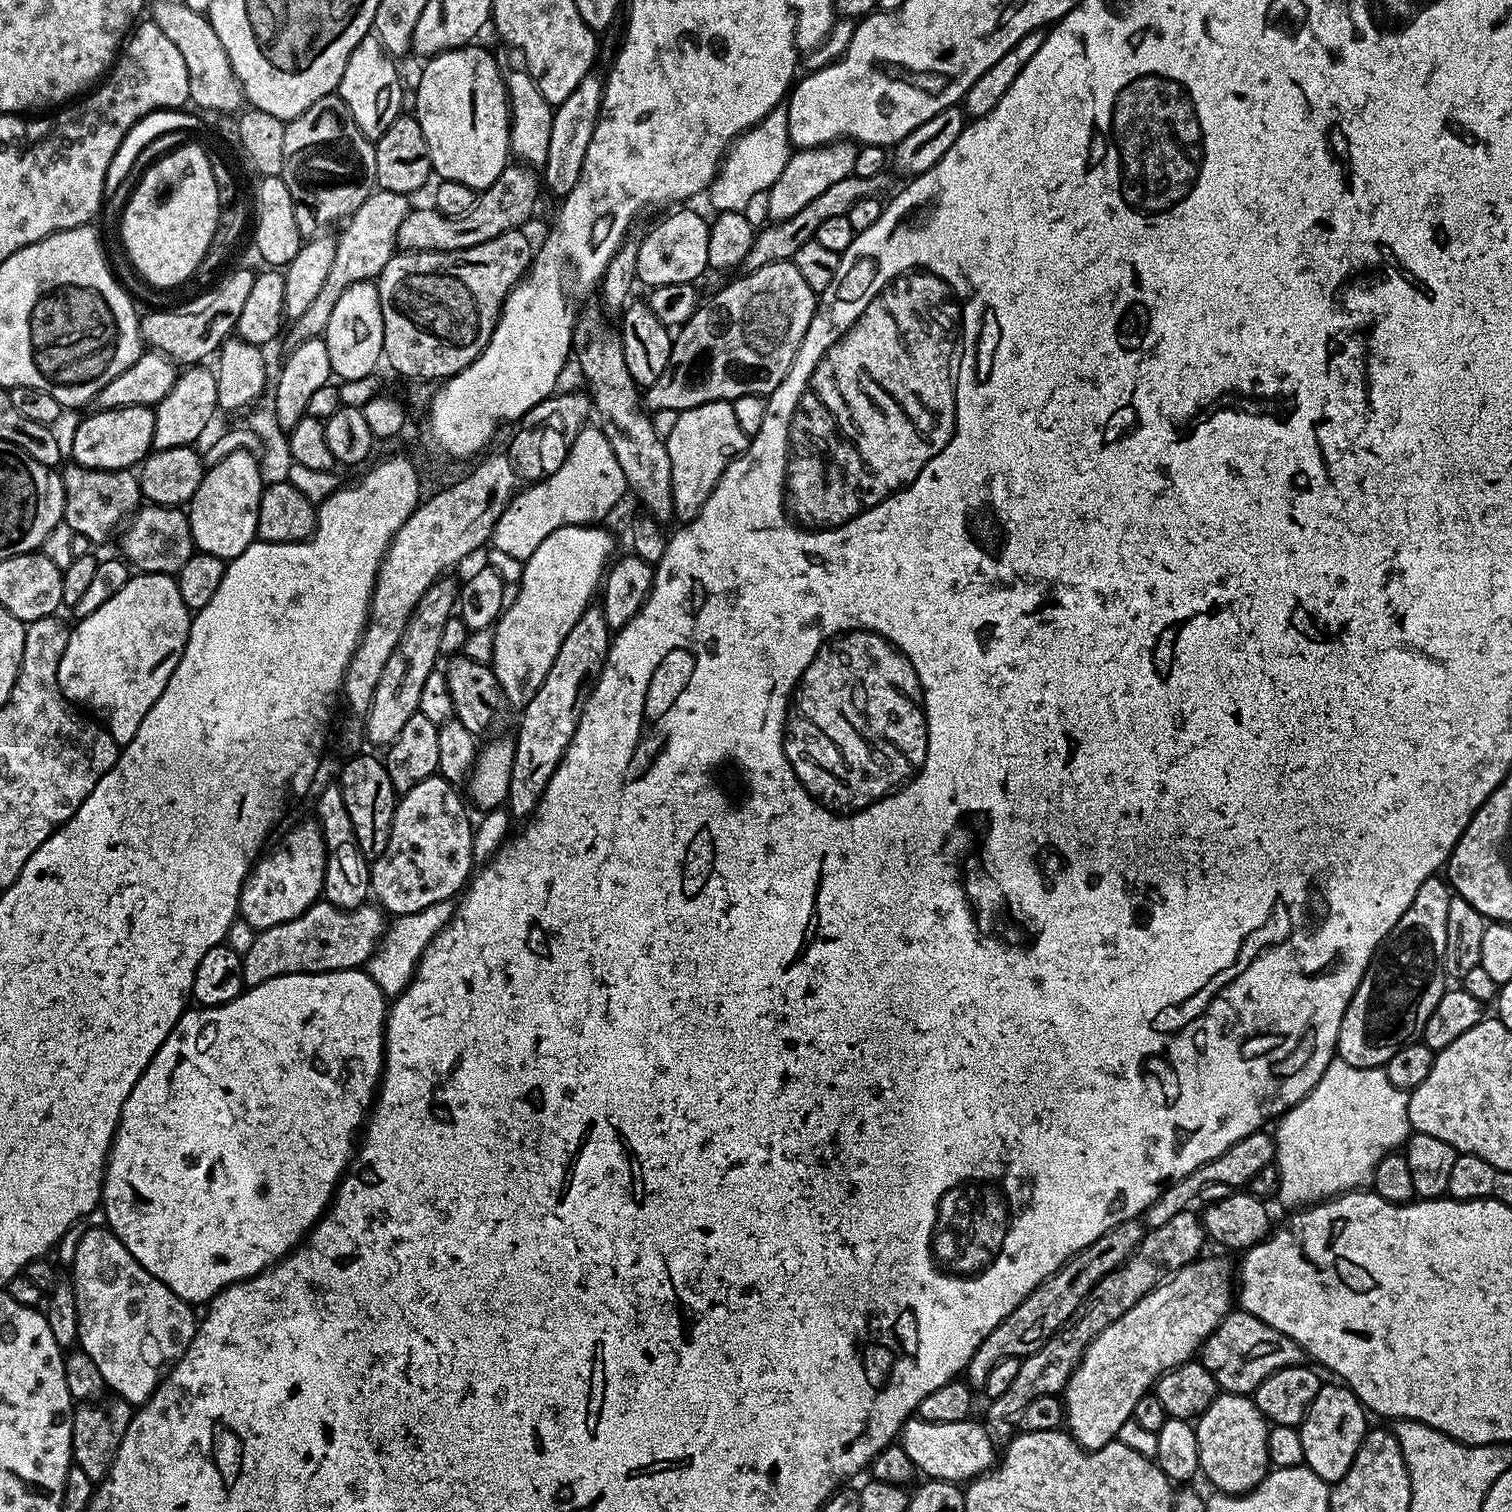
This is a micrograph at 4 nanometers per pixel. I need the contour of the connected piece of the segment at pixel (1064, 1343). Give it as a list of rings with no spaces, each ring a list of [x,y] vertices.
[[[1189,1210],[1182,1214],[1174,1214],[1174,1218],[1166,1222],[1166,1226],[1148,1228],[1131,1258],[1110,1274],[1106,1274],[1106,1278],[1098,1281],[1094,1290],[1086,1294],[1078,1310],[1070,1314],[1066,1323],[1037,1352],[1021,1359],[1014,1382],[1010,1382],[1009,1388],[987,1405],[989,1408],[986,1424],[992,1433],[993,1441],[1011,1440],[1014,1425],[1022,1410],[1026,1410],[1027,1404],[1034,1402],[1036,1396],[1055,1396],[1063,1393],[1068,1379],[1072,1377],[1073,1370],[1080,1365],[1090,1342],[1094,1342],[1094,1338],[1098,1338],[1098,1334],[1102,1334],[1102,1330],[1106,1330],[1110,1322],[1122,1318],[1122,1314],[1126,1314],[1126,1310],[1130,1310],[1130,1306],[1134,1306],[1134,1302],[1141,1300],[1151,1288],[1159,1286],[1172,1273],[1185,1268],[1205,1251],[1204,1222],[1194,1213],[1195,1211]]]

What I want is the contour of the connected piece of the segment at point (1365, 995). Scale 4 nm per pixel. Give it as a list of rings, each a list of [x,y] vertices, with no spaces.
[[[1439,875],[1422,882],[1418,894],[1414,894],[1414,902],[1410,902],[1410,910],[1406,910],[1406,914],[1398,918],[1398,926],[1390,930],[1390,934],[1372,957],[1368,969],[1364,971],[1362,982],[1358,982],[1358,990],[1354,990],[1354,998],[1350,998],[1346,1006],[1336,1043],[1336,1056],[1339,1059],[1350,1062],[1350,1066],[1355,1068],[1383,1068],[1390,1058],[1394,1058],[1394,1054],[1398,1054],[1403,1044],[1415,1041],[1423,1033],[1426,1018],[1434,1014],[1434,1006],[1438,1006],[1446,991],[1446,913],[1450,910],[1452,895],[1447,879]]]

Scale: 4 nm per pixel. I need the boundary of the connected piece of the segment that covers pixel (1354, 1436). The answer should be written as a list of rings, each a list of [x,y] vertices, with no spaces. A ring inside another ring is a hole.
[[[1325,1383],[1318,1390],[1318,1394],[1314,1394],[1314,1402],[1310,1402],[1304,1421],[1298,1426],[1302,1438],[1304,1464],[1314,1470],[1314,1474],[1318,1474],[1318,1478],[1325,1480],[1329,1486],[1341,1480],[1346,1470],[1350,1470],[1354,1454],[1358,1454],[1364,1435],[1370,1431],[1369,1417],[1360,1399],[1343,1384],[1331,1383]]]

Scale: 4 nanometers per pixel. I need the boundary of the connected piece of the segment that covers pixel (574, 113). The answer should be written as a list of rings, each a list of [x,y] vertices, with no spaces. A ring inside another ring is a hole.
[[[589,74],[582,78],[582,82],[578,82],[574,94],[570,94],[566,102],[555,105],[550,126],[550,147],[546,150],[546,162],[542,169],[542,184],[547,191],[549,188],[556,198],[568,196],[570,190],[578,186],[582,162],[586,158],[586,146],[590,146],[590,138],[594,134],[603,93],[603,79],[599,75],[596,77],[596,74]]]

